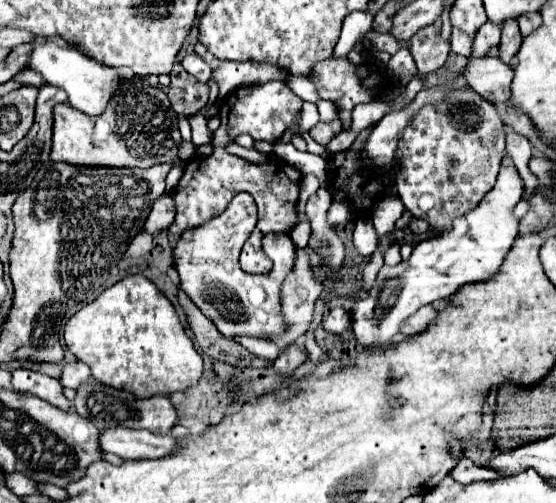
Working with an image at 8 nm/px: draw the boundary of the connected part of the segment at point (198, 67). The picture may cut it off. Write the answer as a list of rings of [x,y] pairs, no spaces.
[[[196,53],[186,55],[186,57],[182,59],[182,67],[184,67],[190,75],[194,75],[198,81],[202,81],[202,83],[210,81],[210,77],[212,77],[212,69],[210,69],[210,67],[206,65],[206,61],[204,61],[202,57],[198,57]]]

